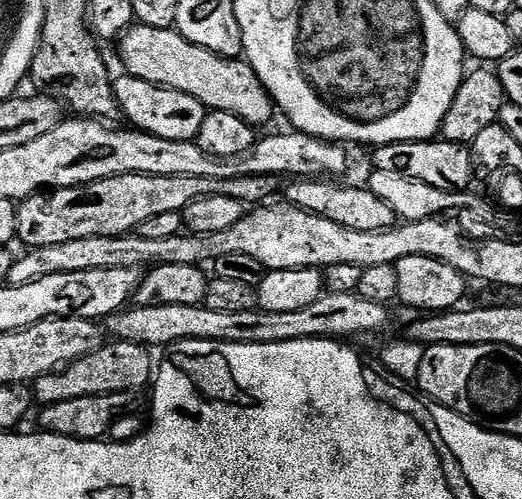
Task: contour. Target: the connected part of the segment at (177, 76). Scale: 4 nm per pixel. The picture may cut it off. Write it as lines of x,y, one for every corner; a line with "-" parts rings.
133,25
119,40
123,70
135,79
150,81
159,87
169,87
178,93
190,93
208,111
234,113
245,119
248,126
260,129
272,119
274,104
254,69
243,58
223,59
182,37
171,27
146,27

